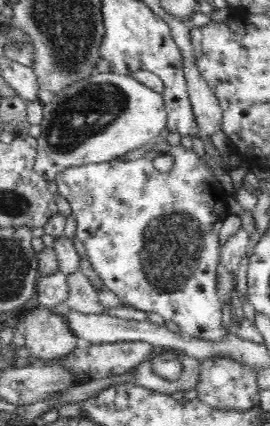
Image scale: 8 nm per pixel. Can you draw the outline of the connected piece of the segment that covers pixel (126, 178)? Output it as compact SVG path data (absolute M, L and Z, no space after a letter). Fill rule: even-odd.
M159 139L155 142L152 149L145 152L142 156L140 155L140 158L124 160L120 156L106 162L71 166L67 171L56 177L55 182L59 188L59 194L64 196L70 203L71 214L74 215L74 220L76 220L76 236L87 250L89 263L96 270L96 273L102 277L104 285L120 297L126 306L156 312L160 314L164 321L176 323L183 332L187 332L197 338L216 341L228 334L228 332L222 330L224 328L221 321L222 307L216 295L216 282L217 269L221 264L220 228L222 228L222 224L224 224L224 220L229 216L230 211L226 203L226 195L223 193L219 182L215 179L213 173L210 172L210 169L200 161L193 149L186 149L182 145L173 146L168 141ZM162 154L170 154L175 159L173 169L165 173L158 171L152 165L154 158Z

